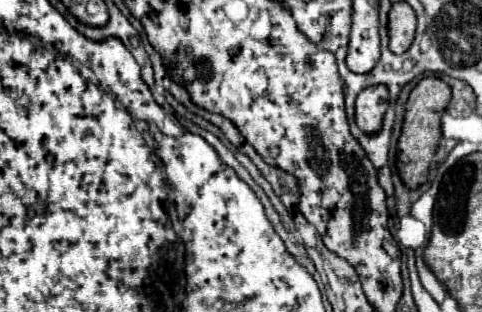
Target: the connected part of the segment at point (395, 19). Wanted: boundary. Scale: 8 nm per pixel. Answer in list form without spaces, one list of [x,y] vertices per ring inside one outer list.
[[[397,2],[389,12],[389,48],[395,54],[405,54],[415,36],[415,10],[407,2]]]

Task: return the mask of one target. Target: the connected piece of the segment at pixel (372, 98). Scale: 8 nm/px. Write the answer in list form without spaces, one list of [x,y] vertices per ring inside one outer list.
[[[369,86],[357,96],[355,120],[365,134],[377,134],[383,126],[383,116],[389,106],[387,86]]]

